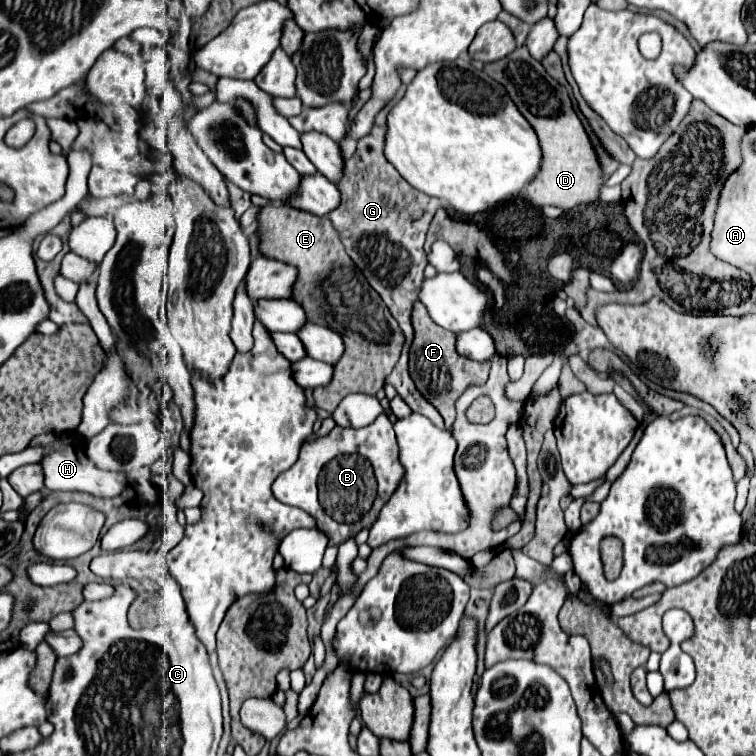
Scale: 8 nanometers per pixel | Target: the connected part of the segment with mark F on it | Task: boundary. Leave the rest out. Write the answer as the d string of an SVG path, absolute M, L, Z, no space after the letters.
M416 302L412 312L412 324L414 324L414 342L410 348L410 374L416 382L416 388L440 410L446 428L452 428L456 416L454 416L454 402L462 394L462 390L468 384L484 384L488 380L488 362L476 362L470 358L462 358L456 352L456 334L436 326L432 322L426 306L422 302Z

